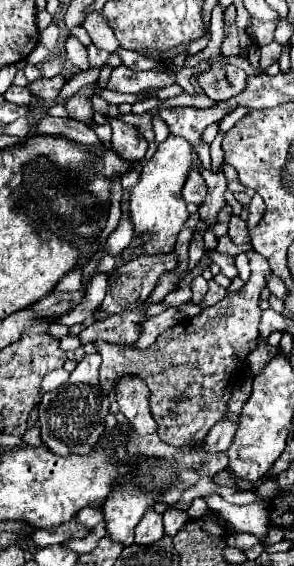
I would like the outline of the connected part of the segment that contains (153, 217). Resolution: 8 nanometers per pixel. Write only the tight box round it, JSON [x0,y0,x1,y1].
[129,135,193,255]

